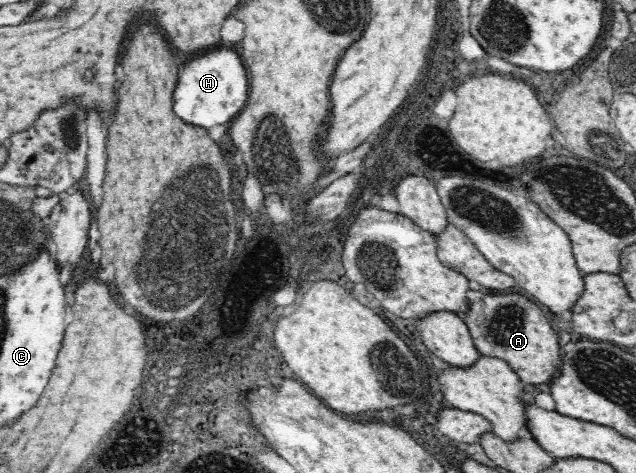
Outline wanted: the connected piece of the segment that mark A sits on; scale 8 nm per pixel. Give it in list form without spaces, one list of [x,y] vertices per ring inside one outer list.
[[[491,292],[481,301],[474,301],[472,309],[463,316],[475,346],[485,357],[506,361],[521,378],[531,385],[551,383],[561,375],[561,343],[549,316],[534,302],[517,293]]]

